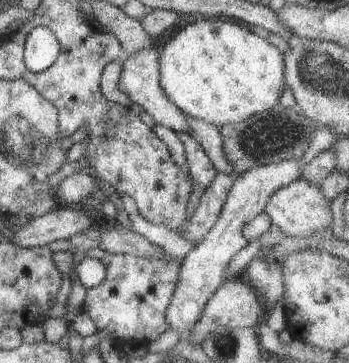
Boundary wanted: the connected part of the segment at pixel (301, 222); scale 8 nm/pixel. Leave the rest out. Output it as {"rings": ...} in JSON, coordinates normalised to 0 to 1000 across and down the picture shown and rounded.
{"rings":[[[868,496],[831,501],[785,529],[756,581],[771,592],[779,617],[848,672],[897,672],[891,645],[920,642],[954,617],[946,556],[934,551],[917,515]]]}

